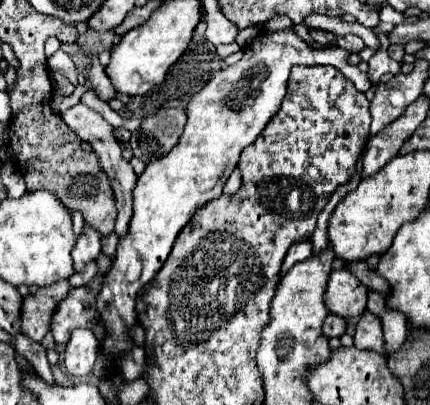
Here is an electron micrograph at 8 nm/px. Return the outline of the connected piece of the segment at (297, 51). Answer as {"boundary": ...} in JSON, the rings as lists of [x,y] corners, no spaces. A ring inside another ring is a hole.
{"boundary":[[[264,30],[246,46],[246,52],[244,52],[240,62],[220,70],[198,94],[192,96],[192,100],[188,102],[188,108],[186,108],[186,114],[188,114],[186,130],[180,136],[178,144],[164,158],[160,158],[156,162],[150,162],[146,166],[146,170],[136,180],[136,186],[134,186],[134,192],[132,192],[134,214],[132,214],[128,232],[124,236],[120,236],[120,240],[118,240],[116,256],[112,260],[110,270],[104,274],[104,282],[102,282],[102,288],[100,288],[100,294],[98,294],[96,314],[98,314],[98,322],[102,322],[102,326],[104,326],[102,328],[102,334],[104,334],[102,350],[104,350],[106,358],[108,358],[108,362],[110,362],[106,380],[114,388],[120,388],[120,386],[126,384],[126,380],[120,376],[120,372],[118,372],[118,368],[114,364],[120,360],[120,356],[124,352],[128,352],[134,346],[130,330],[138,324],[138,316],[136,316],[136,308],[134,308],[138,292],[162,268],[162,264],[166,262],[166,258],[168,258],[168,254],[172,250],[172,244],[174,244],[178,232],[190,222],[194,212],[200,206],[204,206],[206,202],[210,202],[210,200],[214,200],[214,198],[218,198],[222,194],[222,186],[224,186],[226,178],[230,176],[230,172],[236,168],[240,152],[258,138],[258,134],[264,130],[268,120],[280,110],[282,98],[286,96],[286,82],[288,82],[292,66],[296,66],[296,64],[304,64],[304,66],[316,66],[316,64],[326,66],[326,64],[330,64],[330,66],[338,68],[348,80],[352,80],[354,86],[360,92],[366,92],[372,86],[368,74],[360,72],[358,66],[348,64],[346,56],[348,56],[348,50],[338,48],[338,46],[326,46],[322,50],[314,50],[314,48],[310,48],[304,40],[300,40],[290,30],[284,30],[284,32],[268,32],[268,30]]]}

